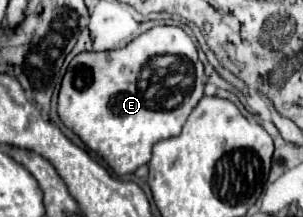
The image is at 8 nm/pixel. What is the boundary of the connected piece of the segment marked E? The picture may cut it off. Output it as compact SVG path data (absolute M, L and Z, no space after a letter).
M155 26L125 48L77 54L63 76L57 114L91 152L99 154L117 176L123 176L133 174L151 160L155 142L181 134L187 116L203 96L203 86L203 64L197 58L193 40L179 26Z

